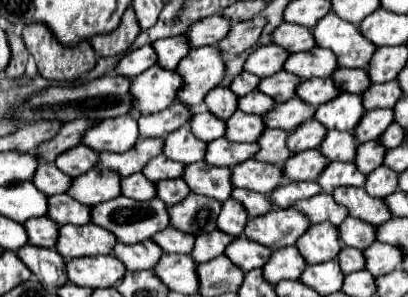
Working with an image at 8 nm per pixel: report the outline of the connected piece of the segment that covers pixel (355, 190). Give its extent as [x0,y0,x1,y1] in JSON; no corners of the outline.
[332,187,392,225]

